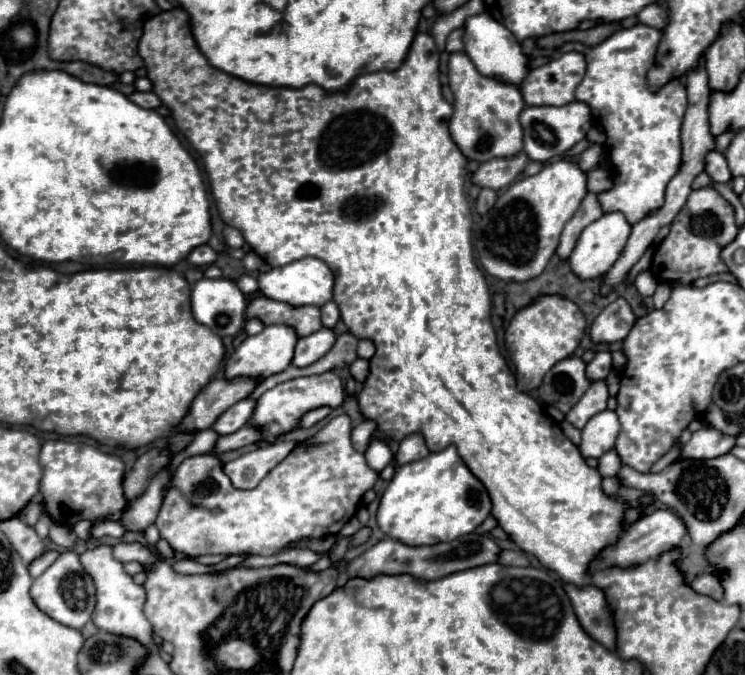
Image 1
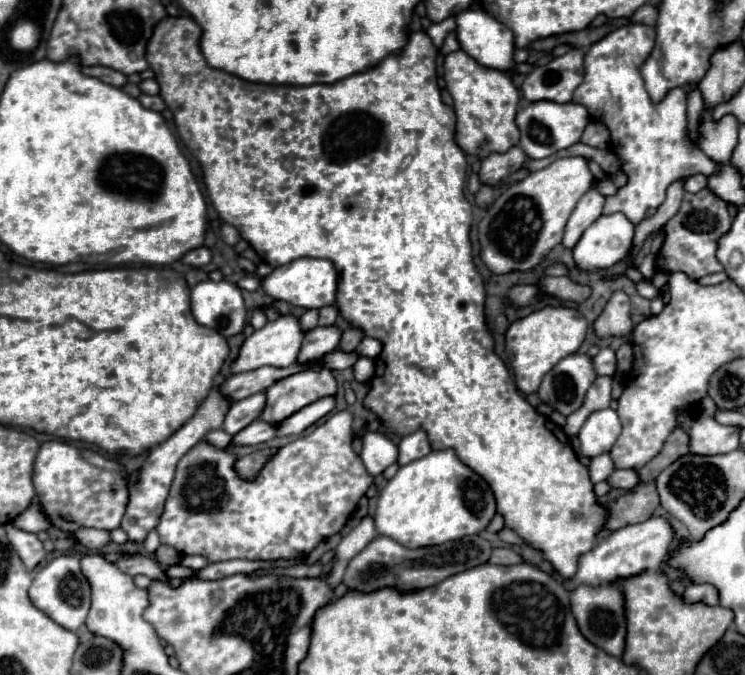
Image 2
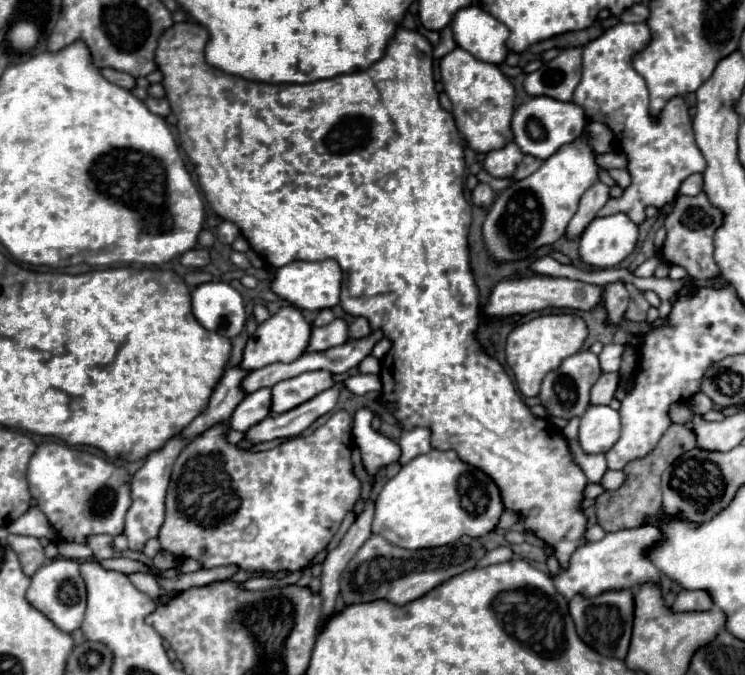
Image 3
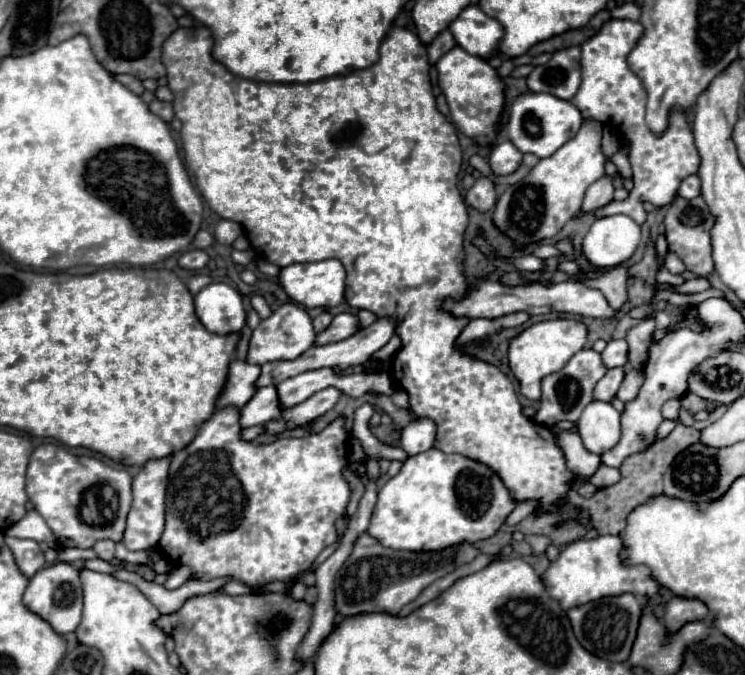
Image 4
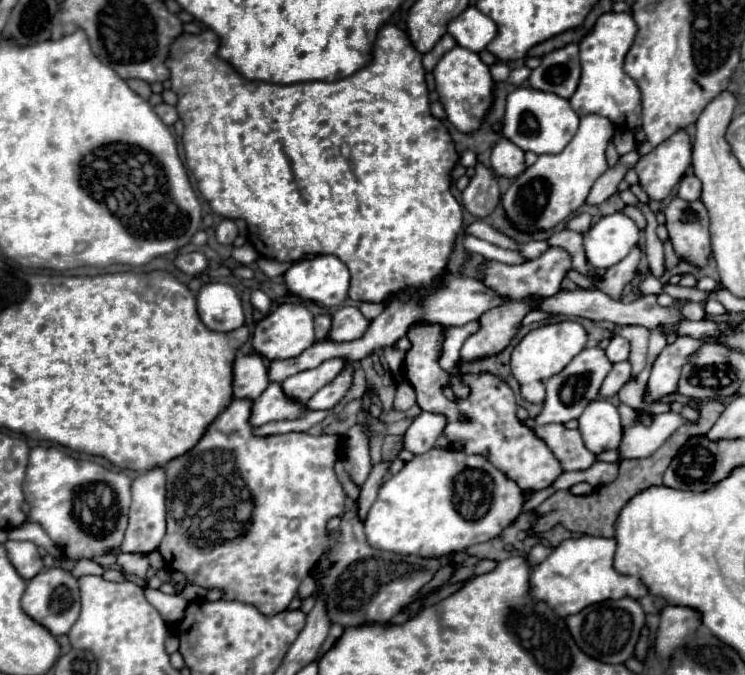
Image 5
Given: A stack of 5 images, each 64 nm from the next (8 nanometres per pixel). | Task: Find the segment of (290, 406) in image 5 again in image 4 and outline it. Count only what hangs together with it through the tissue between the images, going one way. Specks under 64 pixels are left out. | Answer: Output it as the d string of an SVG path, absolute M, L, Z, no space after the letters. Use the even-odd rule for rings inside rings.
M266 386L256 390L256 394L240 408L240 426L256 426L256 424L266 424L268 420L278 418L280 414L278 406L278 394L276 386Z

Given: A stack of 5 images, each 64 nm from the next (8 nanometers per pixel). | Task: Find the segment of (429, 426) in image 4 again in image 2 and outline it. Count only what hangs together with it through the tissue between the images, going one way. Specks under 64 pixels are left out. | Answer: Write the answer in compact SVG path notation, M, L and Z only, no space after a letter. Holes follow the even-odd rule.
M416 430L414 434L408 434L400 440L398 444L398 464L404 466L412 460L418 460L426 454L430 454L430 444L428 444L428 438L426 438L426 432L424 430Z

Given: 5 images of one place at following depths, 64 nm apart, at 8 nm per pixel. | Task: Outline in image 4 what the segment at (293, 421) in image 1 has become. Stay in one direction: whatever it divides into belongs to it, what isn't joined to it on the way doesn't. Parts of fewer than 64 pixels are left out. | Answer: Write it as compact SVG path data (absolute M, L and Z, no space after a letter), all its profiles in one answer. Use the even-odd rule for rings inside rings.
M320 368L320 370L310 370L302 372L294 378L288 378L276 386L278 390L278 400L280 408L292 408L304 400L308 400L312 394L318 390L324 390L334 384L334 370L330 368Z

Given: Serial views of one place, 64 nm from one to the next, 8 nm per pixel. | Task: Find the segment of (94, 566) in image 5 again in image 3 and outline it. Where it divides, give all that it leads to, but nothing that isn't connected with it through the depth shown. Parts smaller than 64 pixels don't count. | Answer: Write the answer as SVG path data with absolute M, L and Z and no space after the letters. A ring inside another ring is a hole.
M118 556L118 558L110 558L110 560L100 560L102 566L106 566L108 570L118 570L122 574L134 574L134 572L144 572L148 574L150 568L140 562L140 560L130 560L130 558L124 558L124 556Z

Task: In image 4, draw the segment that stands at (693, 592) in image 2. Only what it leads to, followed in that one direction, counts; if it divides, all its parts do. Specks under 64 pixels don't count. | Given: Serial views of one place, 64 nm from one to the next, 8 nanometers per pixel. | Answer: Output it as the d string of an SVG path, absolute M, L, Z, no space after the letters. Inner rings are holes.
M674 596L668 604L666 604L666 614L664 614L664 622L668 626L670 632L676 632L684 622L690 620L698 620L708 616L710 610L708 606L698 600L698 598L684 598L684 596Z

